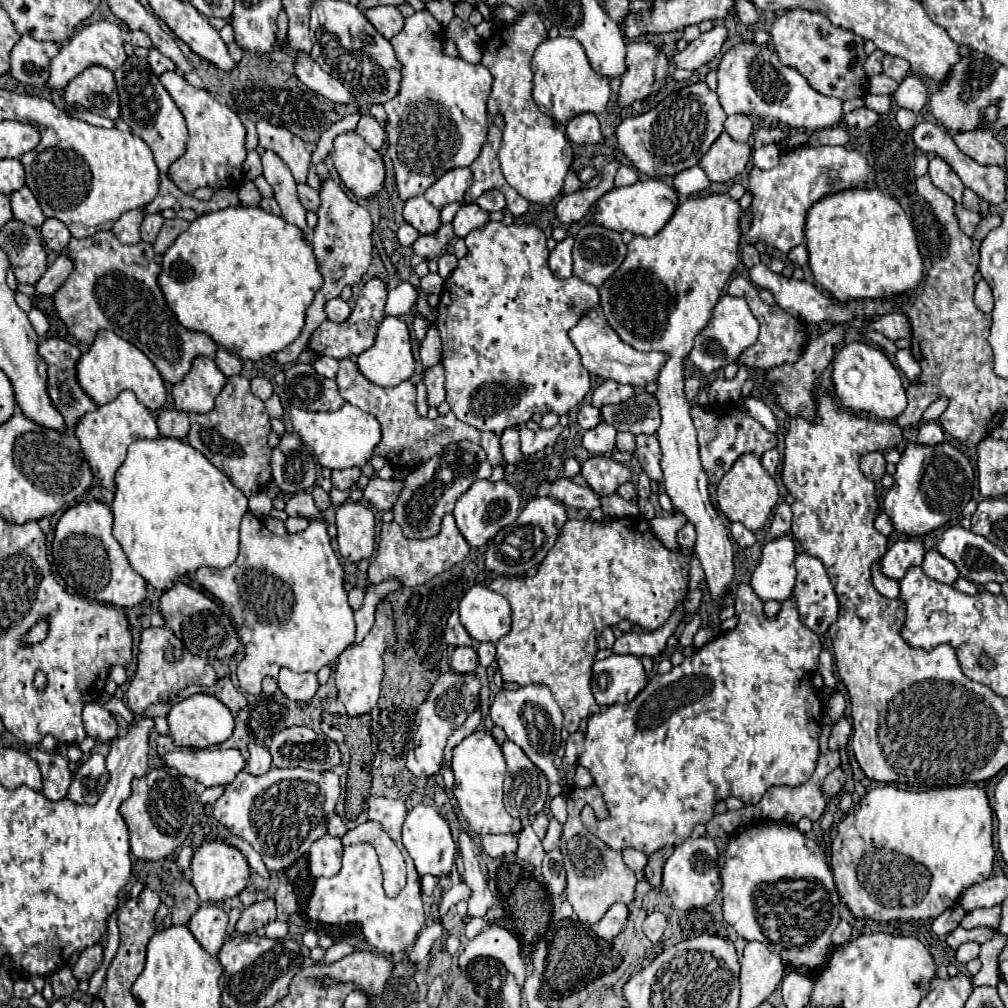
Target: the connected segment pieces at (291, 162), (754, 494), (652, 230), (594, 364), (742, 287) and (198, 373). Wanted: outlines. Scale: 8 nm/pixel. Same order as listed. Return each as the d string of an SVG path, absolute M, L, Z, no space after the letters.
M257 123L259 145L263 149L275 151L291 169L297 183L307 181L307 169L311 165L311 155L305 149L305 141L287 131L285 127L273 127L271 123Z
M741 455L741 459L737 459L737 463L723 475L723 479L717 485L719 509L725 513L729 521L739 521L751 531L757 531L767 523L777 501L777 483L773 481L773 477L769 477L769 473L761 465L761 459L755 455Z
M645 179L645 181L637 181L635 185L629 185L629 187L615 187L615 189L607 191L595 203L593 219L597 225L611 229L611 231L619 231L619 233L631 231L633 235L653 237L671 219L677 203L679 203L679 195L671 187L671 183L667 183L663 179Z
M591 307L585 315L581 315L577 325L569 329L569 339L579 351L581 363L589 373L603 379L613 379L617 383L633 385L633 387L647 387L649 383L657 383L659 369L665 365L665 359L669 359L669 355L665 353L659 353L659 351L643 353L629 347L627 343L621 343L619 335L609 327L601 307Z
M743 277L731 279L731 283L727 287L727 293L735 295L735 297L743 297L747 301L749 309L753 311L753 315L757 317L759 325L761 325L759 343L755 343L753 347L747 347L739 355L739 359L737 359L739 363L747 365L749 369L769 369L769 367L777 367L777 365L783 365L783 363L795 363L803 355L803 347L807 345L807 325L801 319L793 319L793 315L781 311L777 305L765 305L759 299L757 287L751 285Z
M199 355L193 359L185 379L173 385L171 395L179 411L209 413L215 405L215 397L225 385L225 375L219 371L213 359Z

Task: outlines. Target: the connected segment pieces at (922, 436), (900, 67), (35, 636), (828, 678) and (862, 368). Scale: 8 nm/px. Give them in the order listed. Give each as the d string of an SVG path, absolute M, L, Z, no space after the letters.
M929 421L929 423L921 425L919 435L917 435L917 443L937 445L937 443L943 443L943 441L945 441L945 435L943 435L943 429L941 429L941 425L939 425L939 423Z
M885 55L885 59L883 59L883 73L887 77L895 79L897 83L901 83L911 73L911 69L909 69L909 63L905 59L893 59L891 55Z
M41 621L41 623L37 623L33 629L29 629L29 633L25 635L25 641L27 641L27 643L39 643L39 641L45 639L45 635L47 635L47 623Z
M822 649L821 661L819 661L819 673L824 680L824 686L830 688L836 688L836 679L834 676L834 658L830 651Z
M863 341L847 343L835 353L831 359L831 383L837 399L841 401L841 407L851 409L853 413L863 411L877 419L895 419L907 407L905 387L901 383L899 371L883 351Z

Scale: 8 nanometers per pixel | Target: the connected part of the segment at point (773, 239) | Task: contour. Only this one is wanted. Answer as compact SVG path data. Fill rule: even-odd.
M807 145L807 147L801 147L801 149L797 149L797 151L783 149L783 151L781 151L781 161L779 161L777 167L773 167L773 169L769 169L769 171L761 171L761 169L755 167L755 169L751 171L751 175L749 175L749 191L753 193L753 205L751 205L751 209L753 209L753 221L751 221L751 227L749 227L749 231L747 231L747 243L765 241L765 243L777 247L779 251L789 253L793 247L797 247L797 245L801 245L801 243L805 241L805 215L807 215L807 211L809 211L809 207L811 207L813 203L821 201L825 195L833 195L833 193L837 193L837 191L845 191L845 187L873 187L875 183L877 183L877 175L873 175L873 167L869 167L865 155L861 155L861 153L855 151L855 149L847 151L845 147L809 147L809 145Z

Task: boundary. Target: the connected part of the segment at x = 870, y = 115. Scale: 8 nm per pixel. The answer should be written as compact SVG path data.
M857 107L851 113L843 115L843 123L847 127L857 127L857 129L867 129L877 121L877 113L867 109L867 107Z

